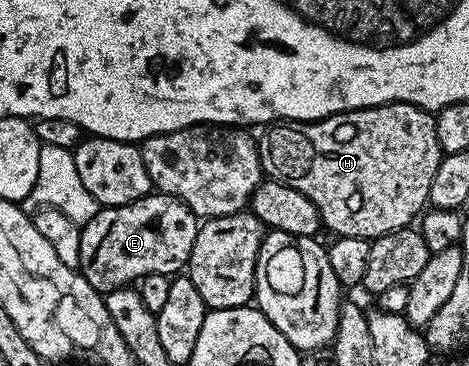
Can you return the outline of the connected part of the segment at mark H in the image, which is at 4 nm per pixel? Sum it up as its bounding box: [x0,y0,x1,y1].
[257,104,444,241]

